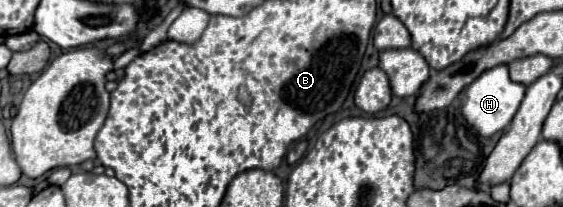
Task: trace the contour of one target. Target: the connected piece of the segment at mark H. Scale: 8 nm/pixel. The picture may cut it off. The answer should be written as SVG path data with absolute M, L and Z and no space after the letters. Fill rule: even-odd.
M499 64L499 66L491 68L491 70L485 70L479 78L475 78L465 88L461 114L465 116L465 120L477 132L481 132L481 136L493 136L495 132L501 132L501 130L505 130L511 124L511 120L513 120L513 116L515 116L515 112L517 112L523 96L525 96L525 90L527 88L523 84L513 82L509 78L507 66L505 64Z

